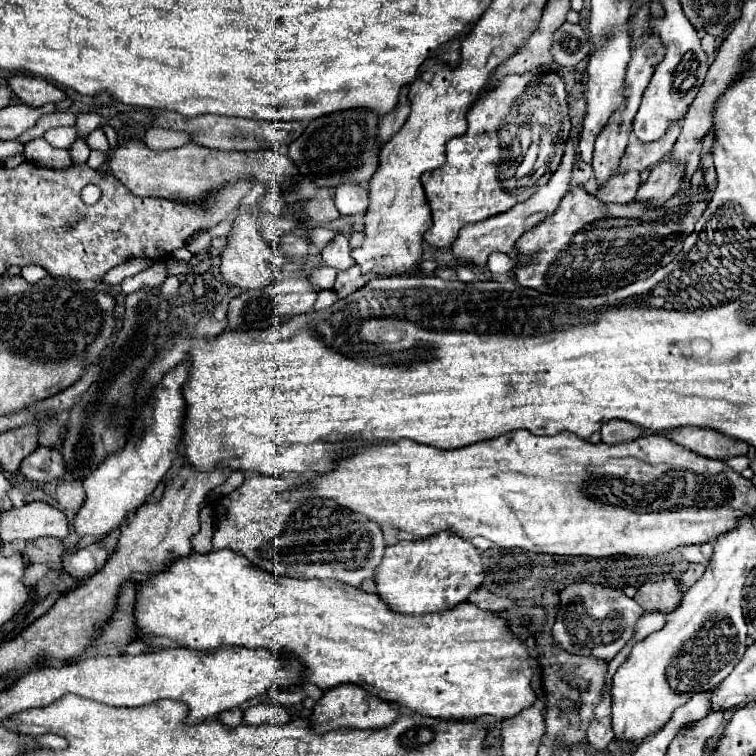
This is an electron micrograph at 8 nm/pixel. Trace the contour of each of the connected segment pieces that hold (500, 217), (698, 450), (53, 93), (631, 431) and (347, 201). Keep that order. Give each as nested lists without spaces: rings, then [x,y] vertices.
[[[568,143],[560,167],[556,169],[556,173],[552,175],[552,179],[550,179],[538,193],[534,193],[530,199],[526,199],[526,201],[522,201],[522,203],[516,203],[516,205],[514,205],[512,209],[508,209],[506,213],[498,213],[498,215],[492,215],[490,219],[484,219],[484,221],[480,221],[480,223],[462,227],[460,233],[458,233],[458,237],[456,237],[456,243],[450,245],[450,253],[452,253],[460,263],[476,265],[476,267],[484,267],[488,255],[494,253],[494,251],[514,255],[514,251],[516,251],[514,243],[522,237],[522,233],[528,231],[530,227],[534,227],[534,225],[536,225],[538,221],[542,221],[544,217],[548,217],[550,213],[554,213],[554,209],[558,207],[558,201],[560,201],[560,199],[564,197],[564,193],[570,189],[570,171],[572,171],[572,167],[574,167],[574,161],[576,161],[576,151],[574,151],[572,143]]]
[[[678,427],[670,431],[670,439],[696,455],[708,457],[708,459],[718,459],[718,461],[728,461],[736,455],[746,455],[748,443],[730,439],[722,433],[716,433],[712,429],[698,429],[698,427]]]
[[[16,75],[8,83],[16,97],[30,107],[42,107],[46,103],[60,103],[66,99],[66,93],[62,89],[34,75]]]
[[[610,419],[608,423],[602,425],[600,433],[602,433],[602,441],[606,441],[606,443],[626,443],[626,441],[640,437],[642,429],[628,421]]]
[[[340,185],[336,187],[336,209],[340,215],[346,217],[358,217],[362,219],[366,215],[368,207],[368,191],[362,185]]]

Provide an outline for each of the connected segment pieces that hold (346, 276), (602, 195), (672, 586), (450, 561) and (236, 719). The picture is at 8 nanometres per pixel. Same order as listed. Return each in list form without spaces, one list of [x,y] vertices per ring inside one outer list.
[[[352,265],[350,269],[338,273],[336,283],[334,283],[334,291],[338,291],[340,297],[346,297],[346,295],[350,295],[352,291],[364,287],[368,279],[370,279],[370,277],[368,277],[368,275],[362,275],[362,271],[360,271],[358,265]]]
[[[628,171],[622,175],[614,175],[610,181],[606,181],[606,185],[596,191],[596,197],[604,203],[632,203],[636,189],[640,185],[640,173],[638,171]]]
[[[664,577],[660,581],[648,581],[644,583],[636,595],[634,601],[642,605],[642,609],[658,609],[658,611],[674,611],[678,603],[682,601],[682,589],[678,587],[678,579]]]
[[[440,531],[438,535],[430,535],[430,539],[398,541],[396,545],[386,547],[374,581],[376,593],[390,603],[394,611],[422,615],[452,609],[466,601],[468,595],[484,581],[484,567],[478,549],[470,541],[458,539],[452,531]]]
[[[230,709],[230,711],[224,711],[224,713],[220,713],[218,715],[218,719],[222,721],[222,723],[226,723],[226,725],[240,725],[242,723],[242,719],[244,719],[244,713],[242,713],[242,709]]]

